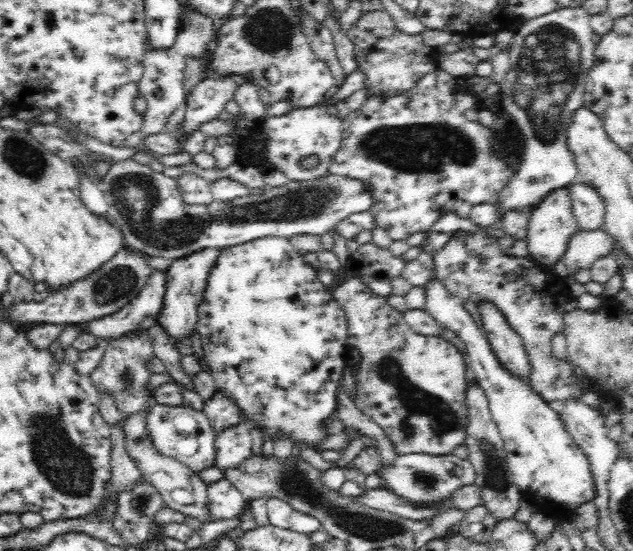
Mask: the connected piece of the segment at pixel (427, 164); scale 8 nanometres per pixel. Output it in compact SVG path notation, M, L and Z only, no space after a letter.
M436 69L434 72L425 74L423 78L417 81L417 84L409 91L404 93L397 93L389 97L366 97L364 103L359 110L349 113L343 118L344 140L342 141L341 149L337 150L331 158L331 172L339 176L346 176L347 178L354 178L364 182L368 188L371 188L372 199L374 205L368 208L368 211L375 219L375 226L388 231L394 237L401 238L405 241L414 232L429 231L431 226L447 212L453 211L456 200L465 200L469 204L497 204L501 190L507 186L509 178L513 178L515 168L505 164L503 160L499 160L499 156L495 153L495 140L493 140L493 132L489 127L482 126L476 118L480 111L478 108L478 101L481 96L472 92L466 84L466 78L453 77L451 74L443 70Z

